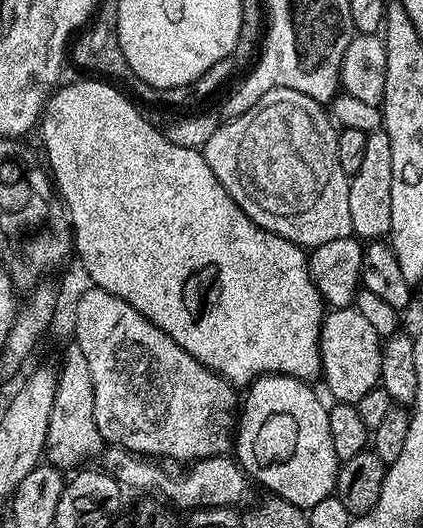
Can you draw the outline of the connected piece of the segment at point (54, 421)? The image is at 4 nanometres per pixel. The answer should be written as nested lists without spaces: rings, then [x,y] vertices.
[[[68,342],[63,351],[63,368],[57,371],[57,393],[53,397],[53,413],[49,413],[46,462],[60,469],[79,469],[90,459],[98,460],[105,444],[93,417],[93,373],[89,361],[77,342]]]

